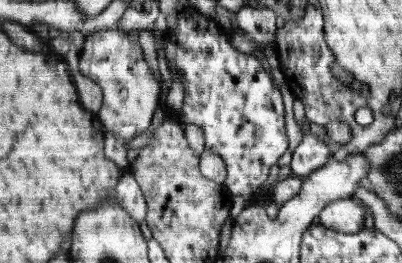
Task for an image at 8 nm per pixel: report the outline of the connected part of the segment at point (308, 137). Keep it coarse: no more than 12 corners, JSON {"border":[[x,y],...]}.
{"border":[[307,132],[293,151],[294,176],[306,176],[334,157],[327,141]]}

